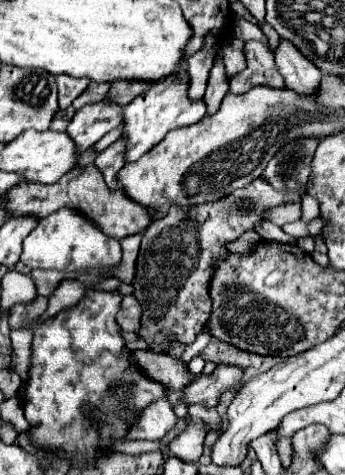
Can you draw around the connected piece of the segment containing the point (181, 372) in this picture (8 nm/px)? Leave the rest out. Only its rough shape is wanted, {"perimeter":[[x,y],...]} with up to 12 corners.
{"perimeter":[[132,352],[138,368],[166,388],[192,382],[186,364],[170,354]]}

